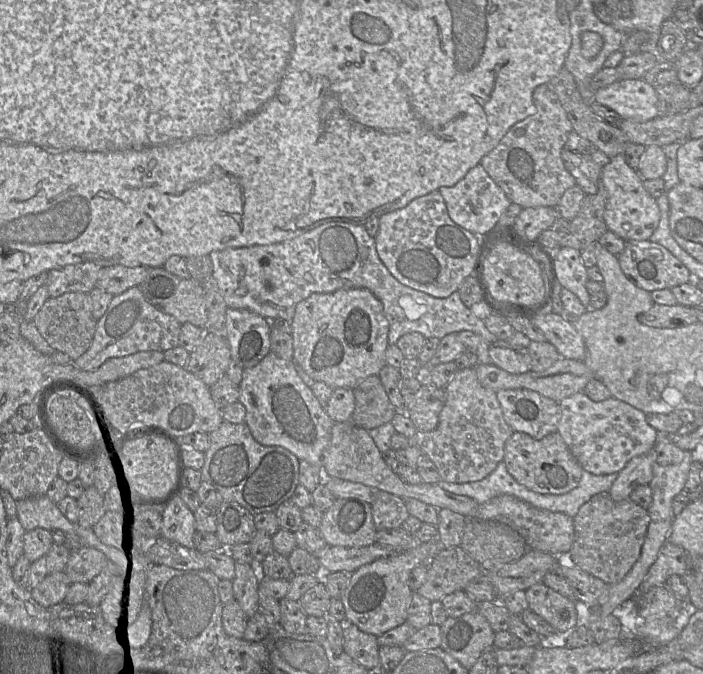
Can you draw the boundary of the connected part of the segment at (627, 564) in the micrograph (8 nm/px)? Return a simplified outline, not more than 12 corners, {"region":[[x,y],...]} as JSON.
{"region":[[608,492],[584,503],[567,561],[608,585],[638,560],[648,511]]}

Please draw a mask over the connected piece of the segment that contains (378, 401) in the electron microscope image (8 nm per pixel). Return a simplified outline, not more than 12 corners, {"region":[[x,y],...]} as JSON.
{"region":[[379,375],[353,389],[351,422],[375,429],[397,413]]}

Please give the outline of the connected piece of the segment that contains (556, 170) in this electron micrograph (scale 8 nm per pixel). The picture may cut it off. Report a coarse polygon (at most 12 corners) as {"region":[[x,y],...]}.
{"region":[[551,83],[480,164],[512,203],[557,207],[577,184]]}

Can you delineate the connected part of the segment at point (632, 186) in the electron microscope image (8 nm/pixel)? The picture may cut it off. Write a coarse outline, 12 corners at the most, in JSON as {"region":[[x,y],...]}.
{"region":[[624,154],[603,167],[604,221],[625,241],[648,240],[656,198]]}

